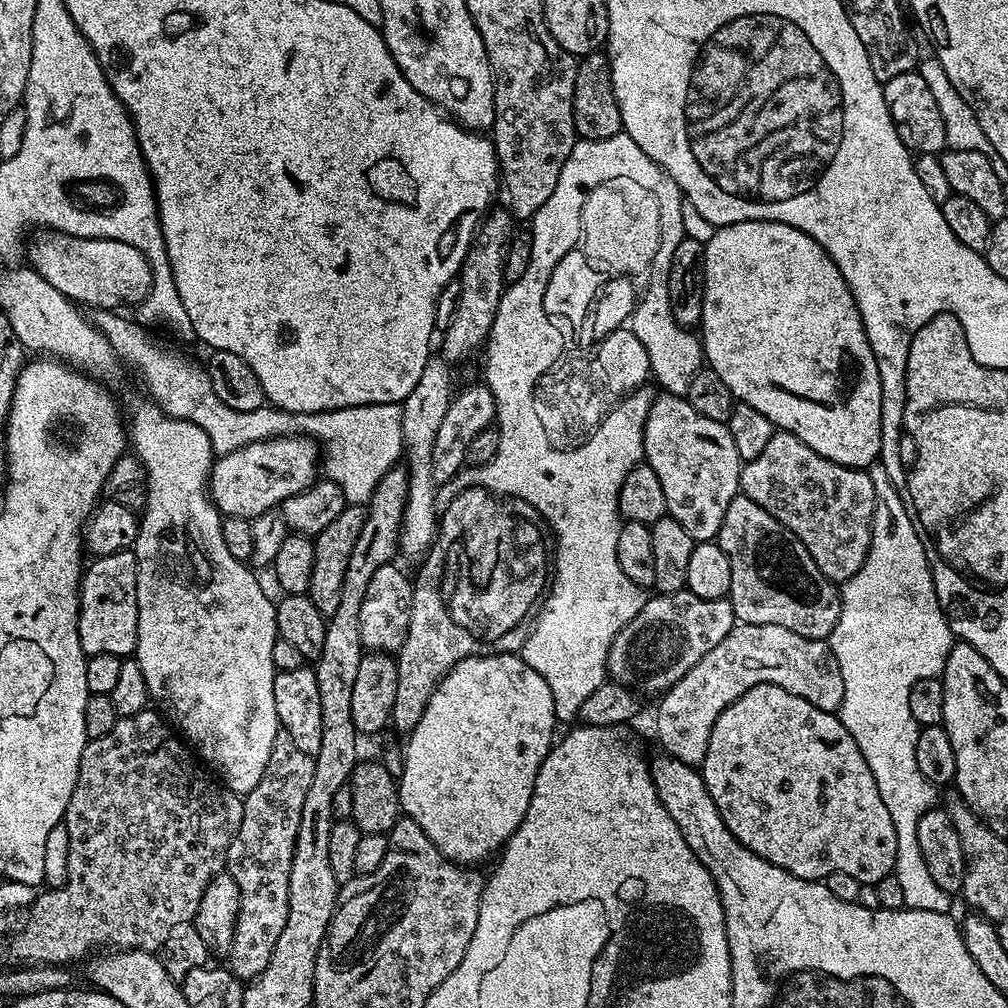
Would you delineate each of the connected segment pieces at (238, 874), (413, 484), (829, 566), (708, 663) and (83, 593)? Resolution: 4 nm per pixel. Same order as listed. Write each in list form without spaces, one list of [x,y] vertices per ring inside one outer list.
[[[283,730],[276,733],[274,746],[270,750],[270,762],[266,762],[266,774],[262,774],[262,782],[254,786],[243,797],[244,813],[238,826],[238,834],[234,834],[234,842],[230,842],[226,870],[238,882],[240,905],[238,906],[238,922],[234,926],[234,942],[226,957],[227,967],[241,982],[256,979],[270,962],[270,954],[274,954],[274,945],[286,926],[286,914],[290,914],[290,872],[294,848],[298,842],[298,822],[302,822],[302,802],[306,802],[306,790],[310,790],[310,778],[314,778],[314,758],[306,754],[294,743],[294,738]]]
[[[429,358],[426,370],[422,370],[418,378],[418,386],[414,386],[414,390],[410,390],[410,394],[402,401],[398,432],[404,435],[404,452],[408,455],[406,467],[409,471],[408,501],[400,527],[400,552],[403,555],[423,557],[435,544],[438,535],[438,481],[432,473],[432,451],[434,438],[438,438],[438,426],[442,426],[442,418],[446,418],[446,410],[454,395],[452,368],[453,365],[443,358]]]
[[[778,430],[762,454],[741,467],[740,492],[758,502],[785,532],[793,532],[800,539],[826,579],[849,580],[866,562],[876,505],[874,482],[867,471],[830,462],[830,458],[810,450],[793,432]]]
[[[737,623],[702,662],[659,697],[656,736],[664,747],[661,749],[683,764],[703,765],[710,730],[714,730],[718,714],[759,684],[777,684],[782,690],[790,690],[798,698],[806,698],[806,702],[835,713],[840,711],[844,693],[842,670],[838,670],[838,658],[834,658],[828,640],[806,638],[794,634],[794,630],[786,630],[786,626]]]
[[[135,551],[115,552],[95,557],[83,569],[80,584],[78,638],[82,642],[82,650],[87,657],[114,654],[121,658],[128,658],[135,653],[138,642]]]

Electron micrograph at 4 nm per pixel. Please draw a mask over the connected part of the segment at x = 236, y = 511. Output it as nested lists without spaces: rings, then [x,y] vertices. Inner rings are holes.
[[[285,434],[242,446],[225,456],[216,456],[208,478],[208,494],[221,517],[252,517],[279,509],[286,498],[306,490],[318,479],[322,452],[311,436]]]

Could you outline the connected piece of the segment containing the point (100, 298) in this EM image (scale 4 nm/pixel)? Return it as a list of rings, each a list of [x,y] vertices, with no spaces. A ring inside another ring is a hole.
[[[47,231],[26,250],[29,265],[73,303],[88,308],[117,309],[120,303],[144,301],[151,295],[153,272],[144,252],[114,239],[88,239]]]

